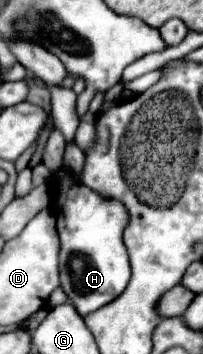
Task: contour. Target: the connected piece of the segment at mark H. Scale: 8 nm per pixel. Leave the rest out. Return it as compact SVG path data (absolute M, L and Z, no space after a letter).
M70 172L52 180L50 198L60 236L60 286L80 316L86 316L122 294L130 280L128 254L122 242L122 232L128 226L128 210L120 200L104 198L80 184Z

